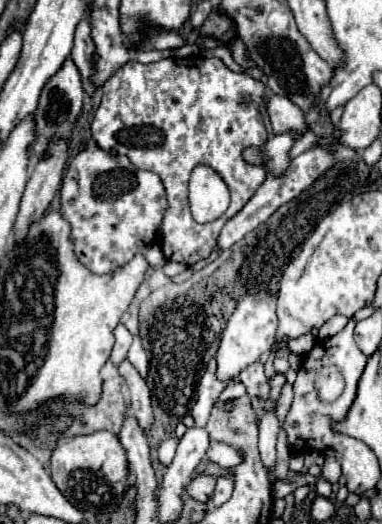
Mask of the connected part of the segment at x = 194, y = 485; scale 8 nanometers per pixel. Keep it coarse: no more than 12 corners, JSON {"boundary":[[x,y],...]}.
{"boundary":[[199,475],[187,487],[195,501],[207,503],[215,491],[213,475]]}

